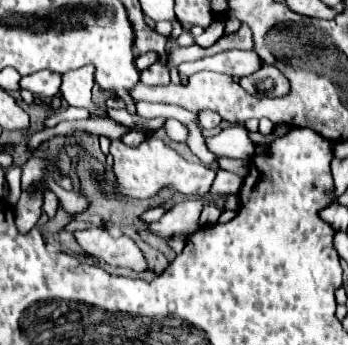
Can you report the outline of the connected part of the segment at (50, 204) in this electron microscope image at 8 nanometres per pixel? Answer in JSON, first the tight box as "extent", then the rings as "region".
{"extent":[43,189,59,217],"region":[[[47,189],[45,195],[43,195],[43,211],[45,211],[49,217],[53,217],[55,211],[57,211],[57,205],[59,205],[57,195],[55,195],[51,189]]]}

